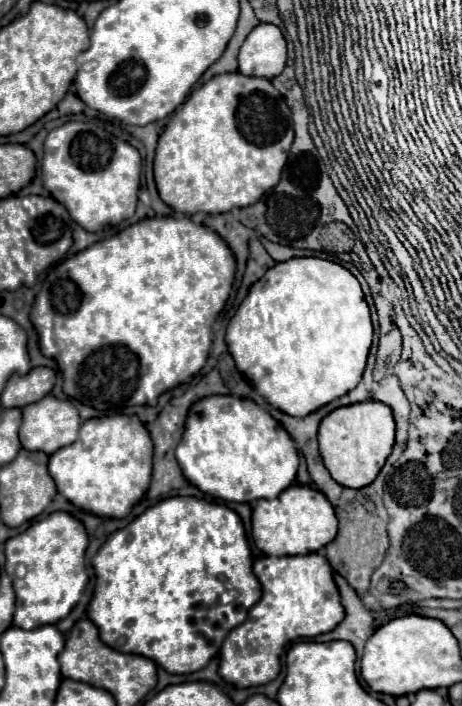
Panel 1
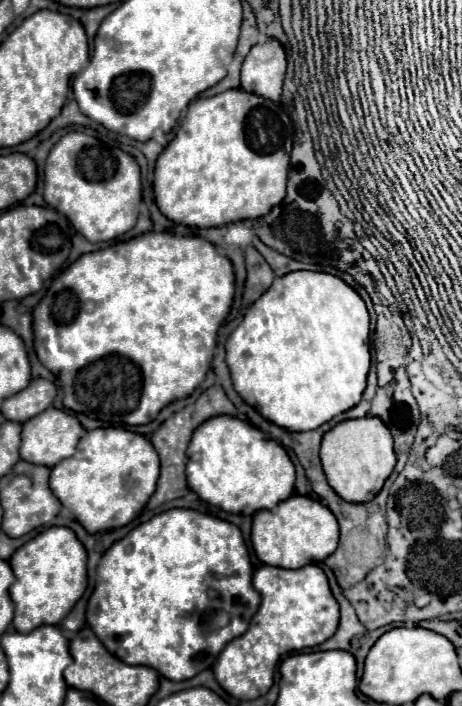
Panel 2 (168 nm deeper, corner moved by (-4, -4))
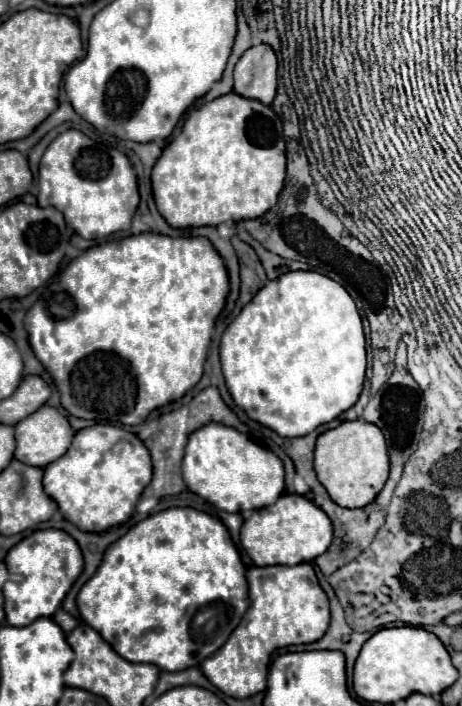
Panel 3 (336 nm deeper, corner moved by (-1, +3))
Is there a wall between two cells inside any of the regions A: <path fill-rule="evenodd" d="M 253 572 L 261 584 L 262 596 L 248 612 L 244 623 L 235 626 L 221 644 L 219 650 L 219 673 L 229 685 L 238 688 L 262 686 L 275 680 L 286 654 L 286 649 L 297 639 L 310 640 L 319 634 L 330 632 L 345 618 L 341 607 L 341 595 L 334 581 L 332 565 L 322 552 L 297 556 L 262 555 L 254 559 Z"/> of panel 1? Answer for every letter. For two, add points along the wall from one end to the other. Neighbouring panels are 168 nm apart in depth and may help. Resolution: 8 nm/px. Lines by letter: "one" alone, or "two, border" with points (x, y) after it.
A: one

